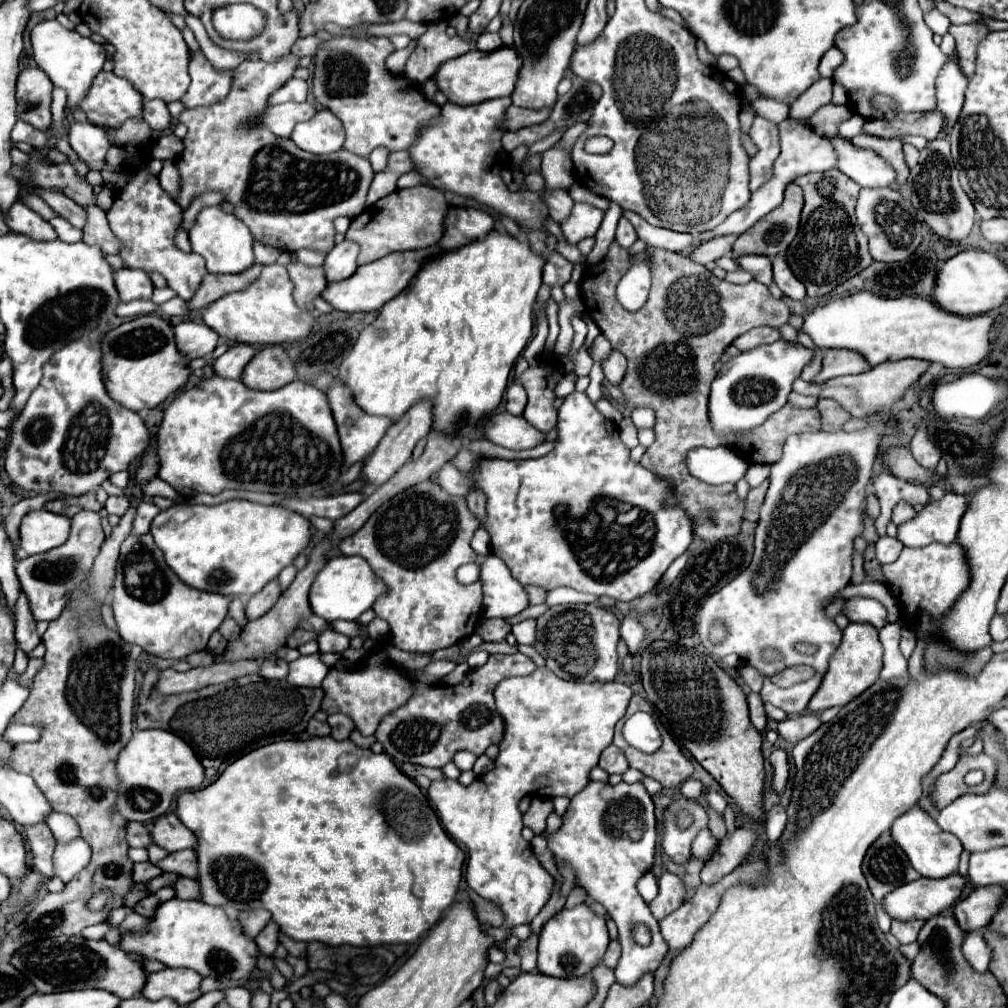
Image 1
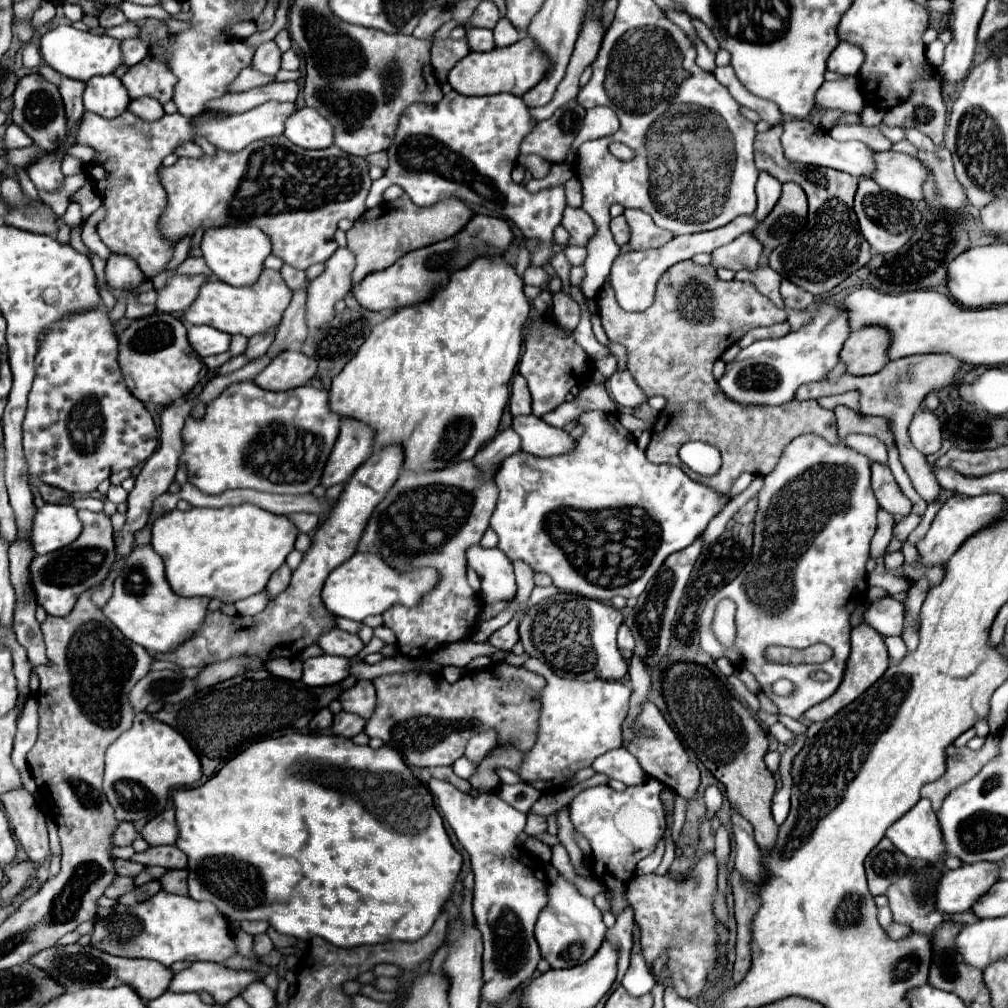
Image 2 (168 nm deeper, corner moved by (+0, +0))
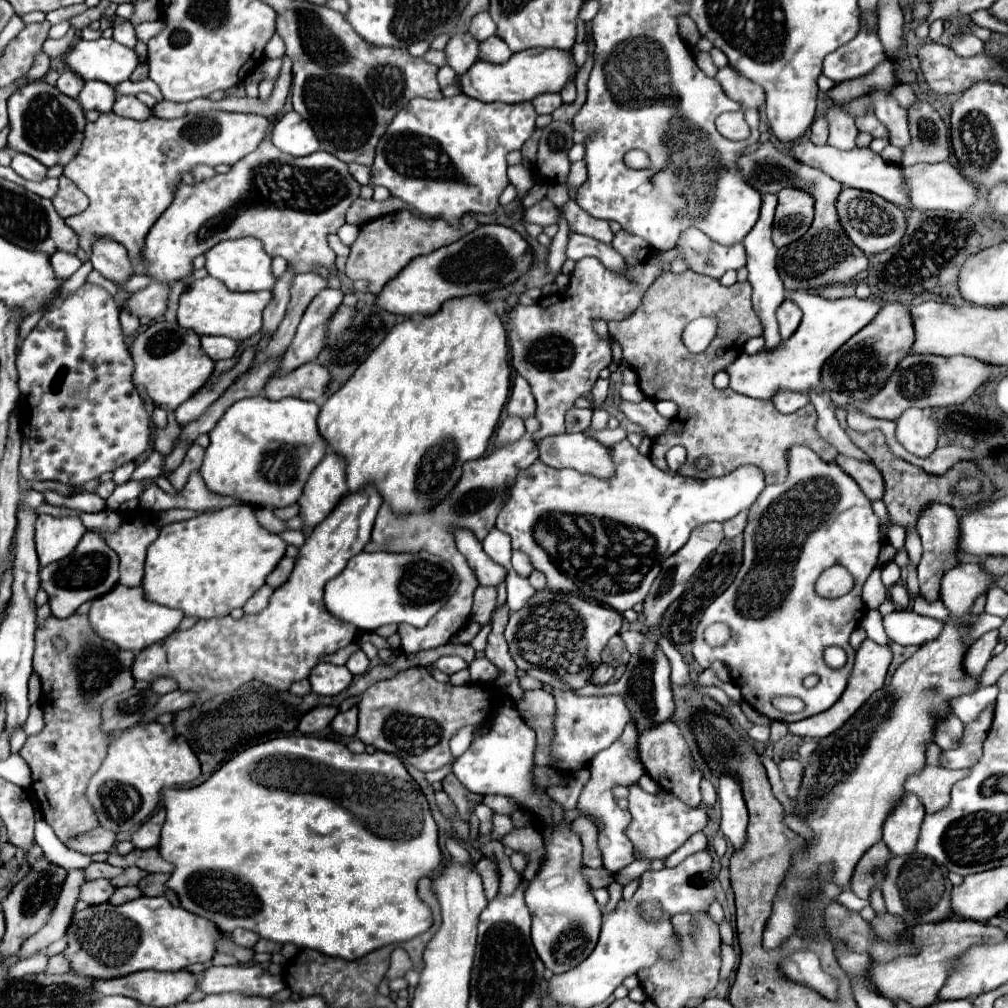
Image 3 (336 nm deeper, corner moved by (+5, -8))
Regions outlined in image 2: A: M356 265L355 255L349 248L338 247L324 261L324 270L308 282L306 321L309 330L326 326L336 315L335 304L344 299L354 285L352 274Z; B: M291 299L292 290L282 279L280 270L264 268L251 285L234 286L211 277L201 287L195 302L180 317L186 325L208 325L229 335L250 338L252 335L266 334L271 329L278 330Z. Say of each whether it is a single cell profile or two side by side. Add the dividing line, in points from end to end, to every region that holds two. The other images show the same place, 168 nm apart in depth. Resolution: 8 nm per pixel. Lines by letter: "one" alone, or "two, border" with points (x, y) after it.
A: one
B: one

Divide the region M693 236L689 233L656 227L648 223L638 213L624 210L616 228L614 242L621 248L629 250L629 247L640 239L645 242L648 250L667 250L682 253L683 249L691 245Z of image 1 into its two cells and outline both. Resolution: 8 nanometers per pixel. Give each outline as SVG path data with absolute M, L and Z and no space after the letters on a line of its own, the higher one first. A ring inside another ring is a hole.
M624 210L623 216L628 219L628 222L631 222L638 239L645 242L648 250L667 250L682 253L683 249L691 245L694 235L656 227L631 210Z
M624 216L620 217L614 236L614 242L621 248L629 250L629 247L637 240L638 236L631 222L628 222L628 219L624 218Z

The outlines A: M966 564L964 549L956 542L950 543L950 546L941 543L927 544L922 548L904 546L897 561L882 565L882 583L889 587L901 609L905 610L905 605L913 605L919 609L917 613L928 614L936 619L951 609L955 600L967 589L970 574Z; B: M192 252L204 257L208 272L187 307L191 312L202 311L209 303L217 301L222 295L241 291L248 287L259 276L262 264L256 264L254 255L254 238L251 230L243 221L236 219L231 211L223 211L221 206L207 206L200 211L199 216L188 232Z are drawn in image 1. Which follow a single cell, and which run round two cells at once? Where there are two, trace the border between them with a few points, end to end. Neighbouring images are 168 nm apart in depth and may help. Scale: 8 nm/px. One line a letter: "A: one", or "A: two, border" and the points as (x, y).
A: one
B: two, border (255, 264), (253, 263), (236, 273), (207, 272)

